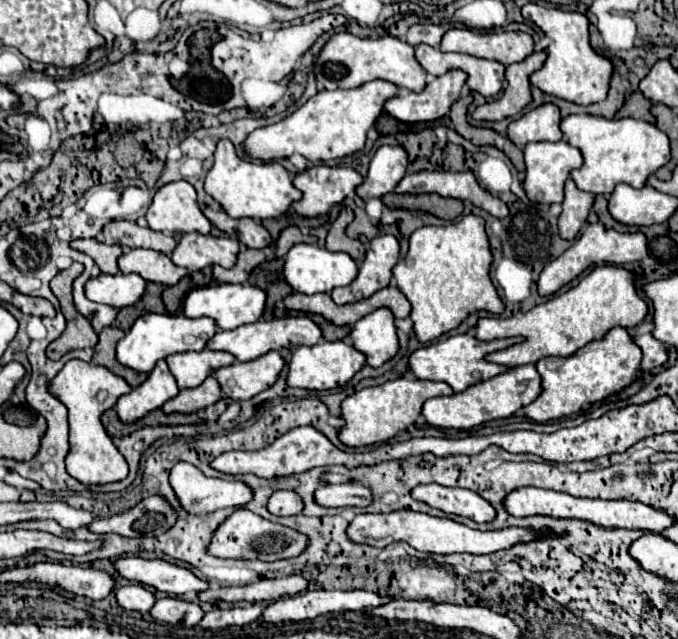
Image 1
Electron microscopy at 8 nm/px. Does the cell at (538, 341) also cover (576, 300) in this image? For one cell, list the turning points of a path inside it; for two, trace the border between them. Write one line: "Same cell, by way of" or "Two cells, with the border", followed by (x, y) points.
Same cell, by way of (557, 321)

